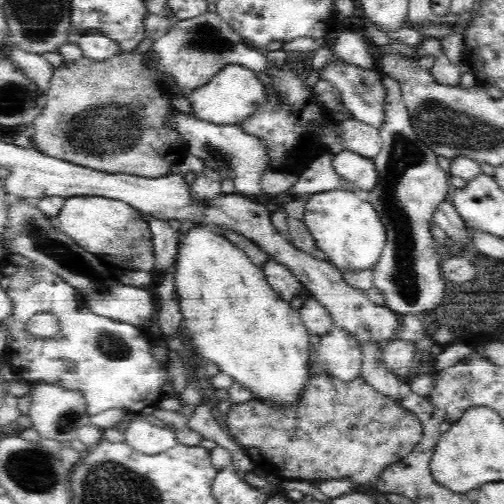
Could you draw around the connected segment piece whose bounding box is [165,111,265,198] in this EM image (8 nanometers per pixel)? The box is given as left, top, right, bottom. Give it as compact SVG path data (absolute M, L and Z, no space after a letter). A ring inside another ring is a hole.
M172 111L166 116L165 124L180 132L183 140L187 140L188 152L202 160L205 166L213 168L218 174L228 172L233 174L232 178L237 193L250 198L250 196L261 196L260 180L262 180L261 169L265 164L265 148L250 134L240 130L240 126L233 124L214 124L200 120L194 115L181 111Z

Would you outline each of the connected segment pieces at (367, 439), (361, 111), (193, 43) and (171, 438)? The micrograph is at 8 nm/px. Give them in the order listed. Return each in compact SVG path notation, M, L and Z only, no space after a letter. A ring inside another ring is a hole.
M316 374L308 379L300 398L290 406L277 406L259 398L236 402L230 407L226 424L231 436L252 460L254 468L275 476L280 482L297 478L308 481L350 477L356 489L374 486L384 470L412 453L423 432L423 422L416 414L395 398L368 385L362 376L342 381L326 374Z
M334 46L332 50L332 62L328 62L323 69L320 69L319 78L330 82L340 93L340 102L346 110L349 110L351 118L371 124L374 128L380 129L384 124L384 106L386 106L386 87L382 83L383 74L376 69L363 70L360 67L345 64L337 55Z
M209 11L191 19L172 21L166 34L154 40L150 51L156 68L173 83L177 93L185 96L204 85L214 73L228 64L239 64L255 72L266 72L268 65L258 47L251 45L218 14Z
M136 414L137 419L127 426L125 441L132 449L148 454L156 455L177 446L178 439L174 430L160 428L146 422L146 416Z

